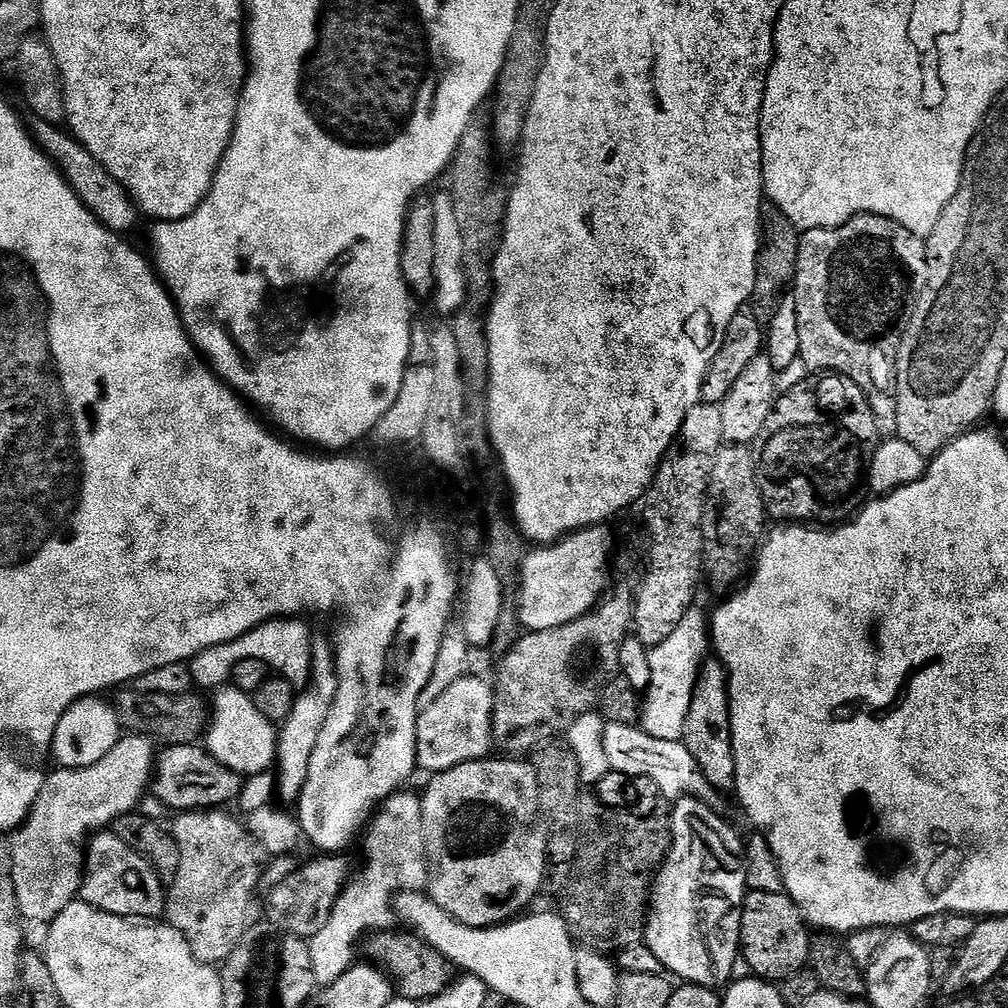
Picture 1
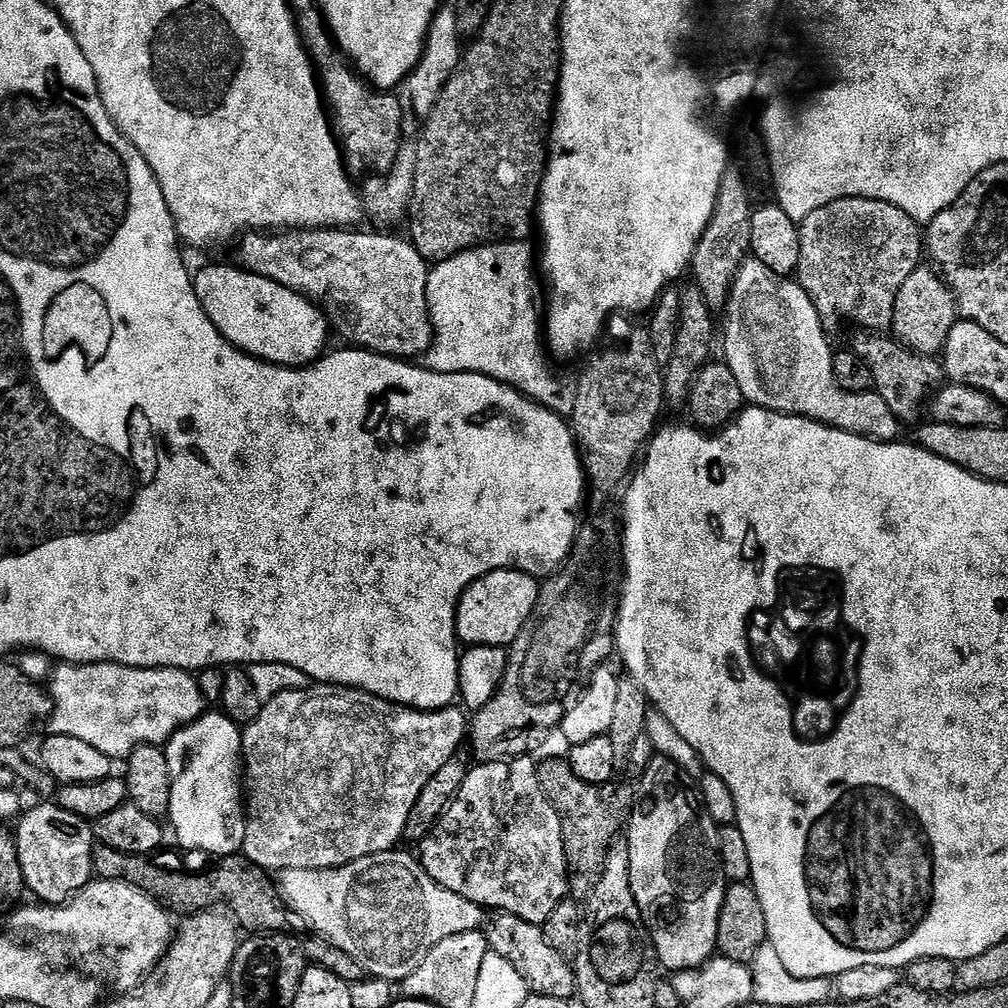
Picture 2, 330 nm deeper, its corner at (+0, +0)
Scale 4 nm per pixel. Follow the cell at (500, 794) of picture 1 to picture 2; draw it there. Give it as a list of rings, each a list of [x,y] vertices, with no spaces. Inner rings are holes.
[[[528,754],[469,767],[450,806],[427,838],[419,841],[418,848],[423,871],[428,872],[438,886],[454,890],[454,894],[462,894],[462,898],[470,898],[470,902],[485,910],[509,912],[526,922],[543,926],[555,908],[565,903],[570,869],[562,822],[538,782],[537,767],[537,762]]]

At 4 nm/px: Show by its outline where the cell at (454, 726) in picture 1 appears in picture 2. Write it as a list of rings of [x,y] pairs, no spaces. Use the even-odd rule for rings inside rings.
[[[313,683],[306,690],[283,692],[272,700],[264,702],[264,709],[254,718],[252,724],[243,729],[244,751],[242,753],[242,776],[246,781],[246,838],[242,854],[252,864],[279,874],[285,868],[290,870],[322,870],[323,868],[341,868],[343,864],[354,862],[358,858],[383,856],[404,840],[404,830],[418,798],[422,786],[446,766],[459,752],[460,743],[465,743],[470,732],[470,720],[459,707],[439,708],[437,712],[420,712],[417,708],[405,708],[402,704],[391,704],[389,700],[378,698],[360,688],[344,688],[341,684]]]

